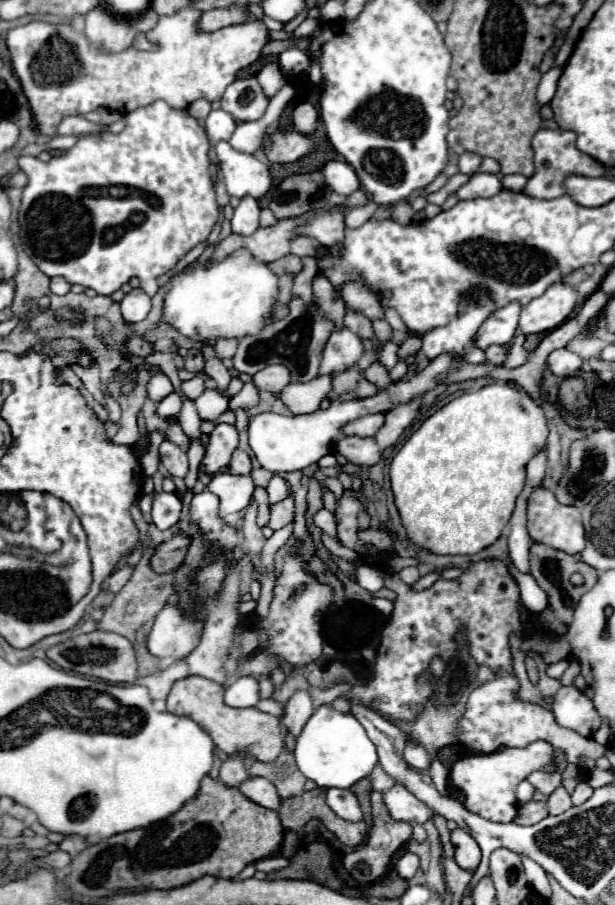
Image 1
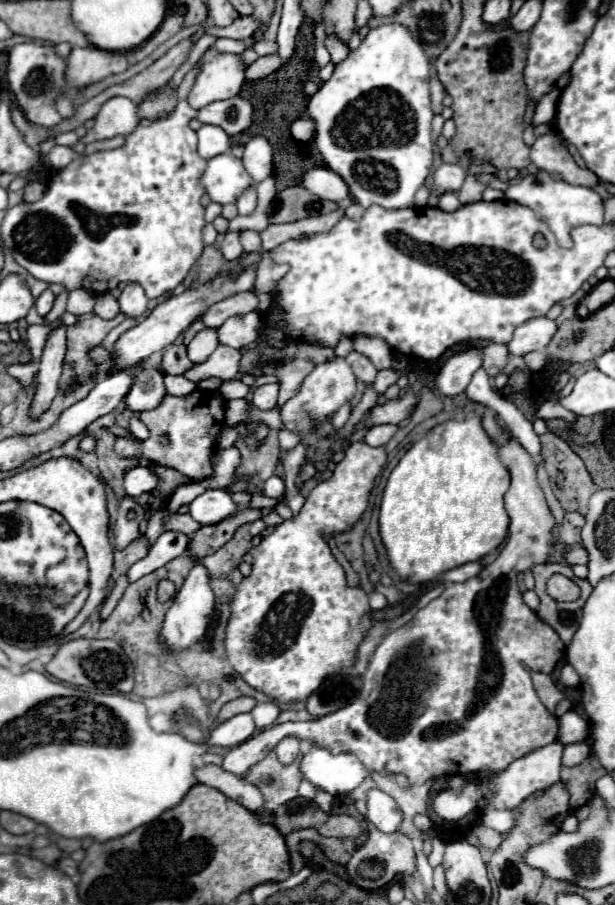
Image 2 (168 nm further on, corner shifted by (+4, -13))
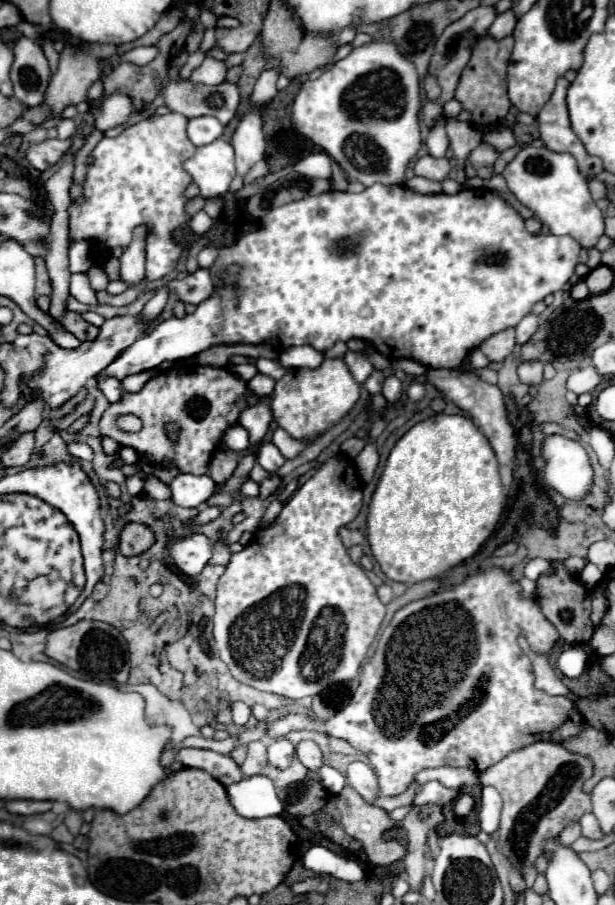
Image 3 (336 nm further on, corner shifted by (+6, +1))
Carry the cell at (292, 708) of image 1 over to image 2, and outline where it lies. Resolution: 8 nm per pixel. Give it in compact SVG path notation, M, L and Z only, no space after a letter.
M284 738L276 746L274 752L276 752L276 756L278 756L278 760L282 764L292 764L298 758L298 754L300 754L300 740L296 740L296 738Z

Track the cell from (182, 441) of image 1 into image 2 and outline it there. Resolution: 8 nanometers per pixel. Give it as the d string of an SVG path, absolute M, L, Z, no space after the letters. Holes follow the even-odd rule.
M196 388L192 394L186 394L186 396L166 394L158 408L148 410L148 412L138 412L138 418L150 430L150 438L138 442L134 438L118 436L116 444L114 444L114 452L120 458L146 458L154 464L176 468L190 480L204 480L212 474L210 458L216 450L216 440L218 440L220 432L226 428L224 406L226 406L226 402L220 396L220 392ZM162 434L170 436L168 444L160 442Z

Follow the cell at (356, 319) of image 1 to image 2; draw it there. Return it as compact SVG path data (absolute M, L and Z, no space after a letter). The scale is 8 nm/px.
M350 352L348 356L346 356L346 362L352 366L352 370L354 370L354 374L356 374L356 378L358 380L362 380L366 386L370 386L372 382L374 382L374 378L376 378L376 368L374 368L374 364L366 358L366 356L362 356L362 354L358 354L358 352Z

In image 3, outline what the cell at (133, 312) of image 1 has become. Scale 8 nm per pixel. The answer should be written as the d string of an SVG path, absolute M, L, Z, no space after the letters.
M136 228L130 248L126 248L120 258L120 280L128 286L138 286L144 280L144 236L146 228Z

